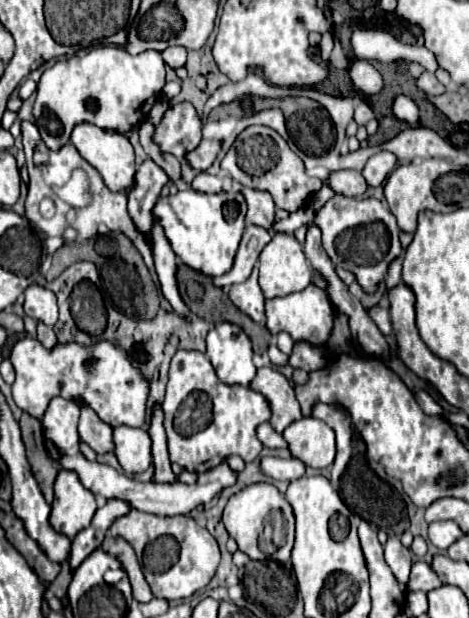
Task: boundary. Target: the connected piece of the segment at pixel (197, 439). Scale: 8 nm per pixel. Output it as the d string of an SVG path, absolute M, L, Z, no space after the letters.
M179 350L173 356L171 370L169 370L169 382L167 382L167 394L161 406L165 412L165 430L169 438L171 462L177 462L181 468L189 472L201 474L205 470L211 470L213 466L217 466L231 454L239 454L245 462L251 462L259 456L263 448L261 442L257 442L255 428L261 422L269 420L269 404L265 402L265 398L261 398L261 394L249 390L247 386L225 386L217 378L209 358L201 352Z

